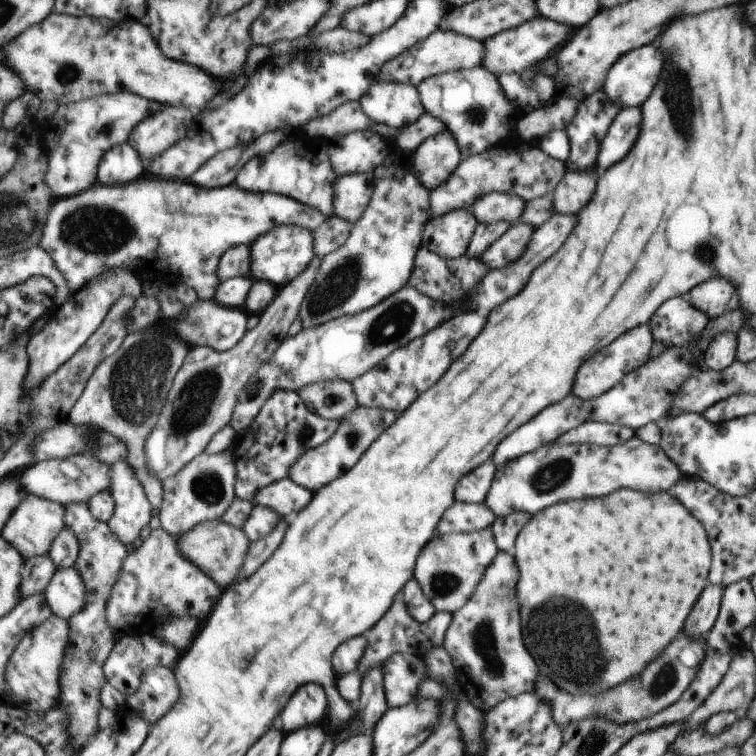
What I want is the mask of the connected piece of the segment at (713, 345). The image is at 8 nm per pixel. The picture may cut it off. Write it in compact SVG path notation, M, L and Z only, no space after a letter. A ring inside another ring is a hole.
M725 331L712 338L702 354L702 364L705 369L720 371L736 360L735 334Z

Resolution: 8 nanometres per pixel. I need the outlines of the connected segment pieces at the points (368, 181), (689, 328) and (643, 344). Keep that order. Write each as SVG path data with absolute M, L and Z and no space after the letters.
M372 172L337 177L332 202L334 215L353 224L370 201L373 178Z
M685 296L669 298L653 318L649 318L649 326L653 326L653 338L662 342L665 349L685 347L695 341L709 318L687 300Z
M645 324L629 330L629 334L621 334L621 338L617 338L617 342L613 342L613 346L605 346L605 350L601 350L601 354L597 354L597 358L589 358L589 362L585 362L585 366L581 366L581 374L577 374L577 390L573 390L573 396L593 398L595 394L599 396L601 392L615 386L623 376L629 373L629 370L641 366L647 360L651 342L653 340L651 340L649 328Z

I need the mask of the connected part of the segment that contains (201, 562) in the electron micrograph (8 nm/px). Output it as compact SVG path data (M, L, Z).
M222 519L196 526L190 533L178 538L181 552L225 588L231 586L240 577L240 570L243 569L250 544L251 542L242 529Z

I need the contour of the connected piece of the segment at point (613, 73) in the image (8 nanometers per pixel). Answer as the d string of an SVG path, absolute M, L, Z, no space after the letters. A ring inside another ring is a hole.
M649 44L619 58L608 70L601 90L621 106L641 106L651 94L663 66L663 54Z

